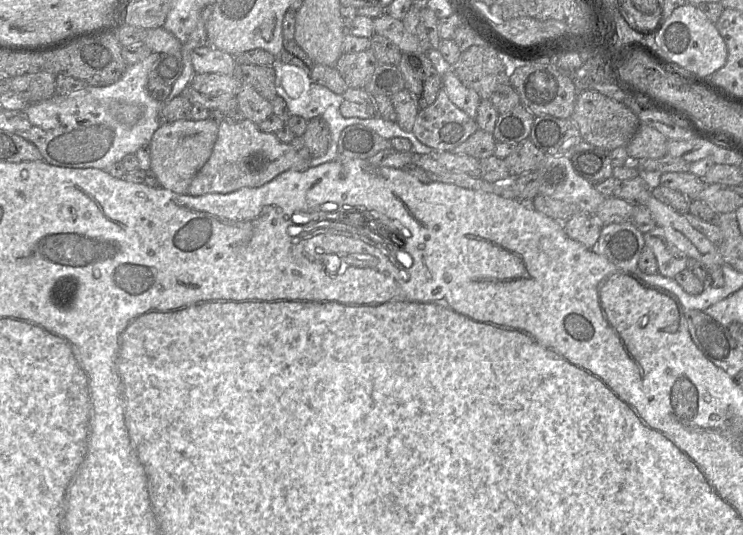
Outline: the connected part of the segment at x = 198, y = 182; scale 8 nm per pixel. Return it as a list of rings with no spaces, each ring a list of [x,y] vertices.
[[[246,118],[239,123],[223,121],[218,126],[217,139],[208,161],[195,175],[186,194],[201,196],[261,187],[287,170],[305,170],[307,162],[290,143],[281,142],[274,133],[262,132],[254,122]]]

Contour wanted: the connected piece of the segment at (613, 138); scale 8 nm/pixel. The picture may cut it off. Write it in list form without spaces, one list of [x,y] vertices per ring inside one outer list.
[[[590,90],[578,92],[571,120],[580,131],[583,142],[609,151],[626,147],[640,125],[638,116],[631,108],[597,91]]]

